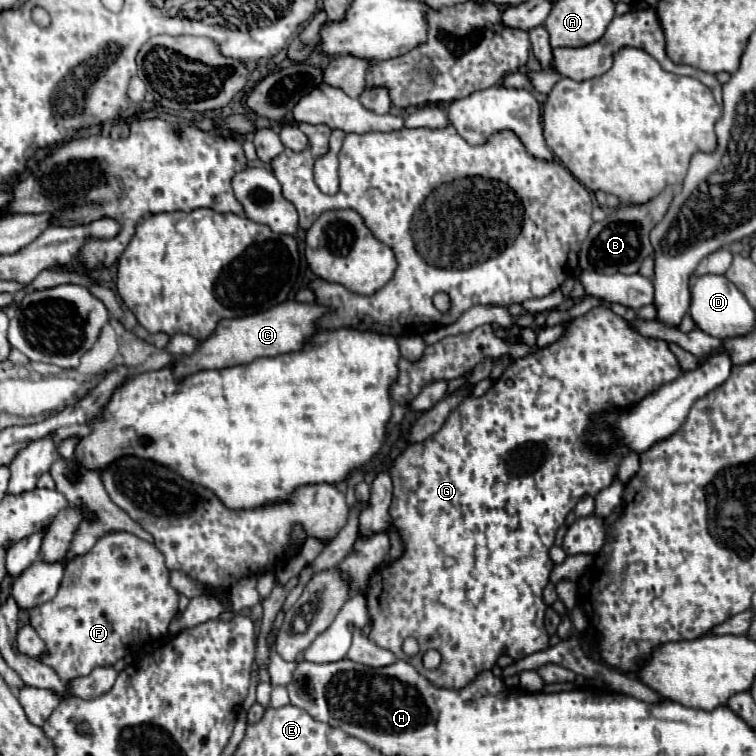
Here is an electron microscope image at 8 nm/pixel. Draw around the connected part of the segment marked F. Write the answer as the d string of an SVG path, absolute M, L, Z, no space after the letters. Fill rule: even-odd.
M109 532L101 536L89 552L67 560L59 592L53 600L31 608L29 622L47 648L41 662L55 668L55 672L69 682L89 676L99 666L113 666L125 654L163 638L177 614L177 602L179 592L169 584L169 570L163 554L153 544L139 540L129 532Z

